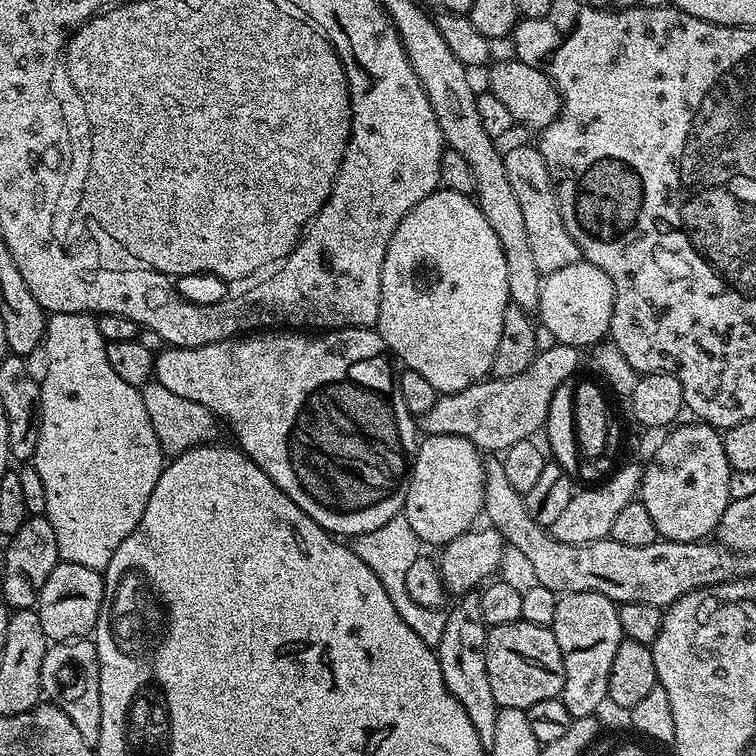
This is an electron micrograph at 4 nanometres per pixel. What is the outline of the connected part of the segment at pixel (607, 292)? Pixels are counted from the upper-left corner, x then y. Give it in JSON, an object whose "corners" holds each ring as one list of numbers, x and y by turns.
{"corners":[[581,262,554,270,554,274,543,277,538,320,554,334,557,344,587,350,599,345,608,336,613,306,614,286,611,278,598,266]]}

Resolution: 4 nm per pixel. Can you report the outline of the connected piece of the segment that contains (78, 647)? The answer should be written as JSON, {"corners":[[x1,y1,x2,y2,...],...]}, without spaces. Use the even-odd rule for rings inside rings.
{"corners":[[95,639,57,640,49,643,46,650,46,658,42,658,41,689,46,690,47,699,59,706,66,714,66,718,70,718,70,722,74,722,82,742,86,742,86,746,90,746,93,749,95,749,98,742,98,734,102,730,102,690,98,690,99,681,100,663,98,662]]}

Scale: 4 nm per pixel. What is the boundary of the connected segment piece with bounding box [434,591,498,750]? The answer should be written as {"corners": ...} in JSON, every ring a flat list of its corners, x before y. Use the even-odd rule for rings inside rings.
{"corners":[[475,591,459,597,455,603,452,609,447,609,442,642,438,642,434,651,440,663,442,678,446,682,446,690,450,690,450,694,454,694,462,710,466,710,466,715,474,724,474,730,478,732,482,746,488,750,494,742,494,722,498,711,494,694,490,690,490,674,486,674,484,647,488,628,482,618,480,597]]}

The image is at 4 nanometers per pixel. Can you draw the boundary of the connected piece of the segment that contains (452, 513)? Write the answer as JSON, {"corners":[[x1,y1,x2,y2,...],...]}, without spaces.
{"corners":[[425,435,412,461,402,513,421,545,449,544,458,534,469,531,479,521,476,519,481,519,483,510,484,460,480,449,461,436]]}

